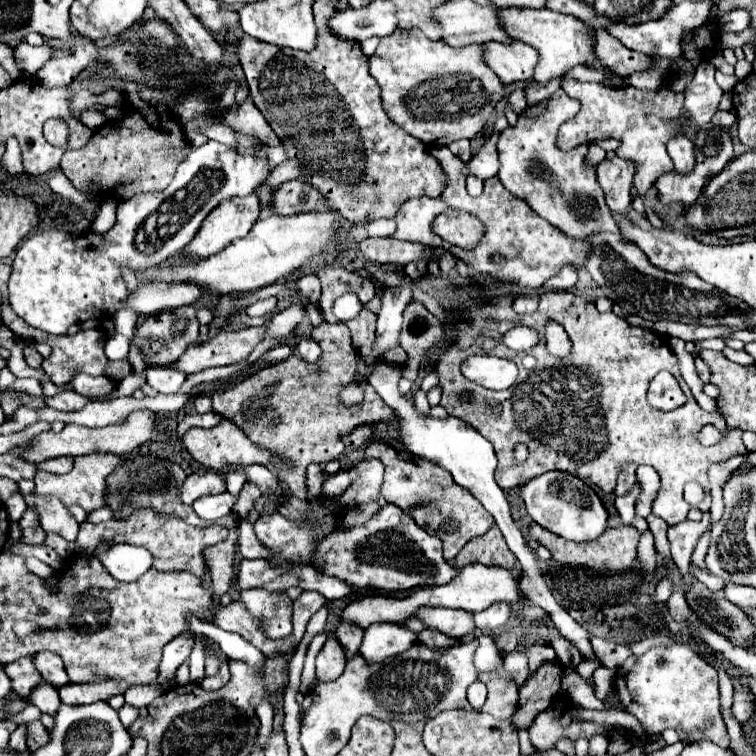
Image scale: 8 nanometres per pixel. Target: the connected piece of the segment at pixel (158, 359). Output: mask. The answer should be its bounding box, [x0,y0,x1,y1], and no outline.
[131,305,199,365]

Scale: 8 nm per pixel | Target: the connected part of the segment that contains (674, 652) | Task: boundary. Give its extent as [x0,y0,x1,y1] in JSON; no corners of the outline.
[615,643,729,747]

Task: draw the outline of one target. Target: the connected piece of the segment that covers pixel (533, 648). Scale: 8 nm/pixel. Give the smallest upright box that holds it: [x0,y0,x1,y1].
[519,645,557,677]

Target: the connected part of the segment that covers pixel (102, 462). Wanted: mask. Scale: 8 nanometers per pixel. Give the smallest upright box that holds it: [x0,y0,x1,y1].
[33,453,125,513]

